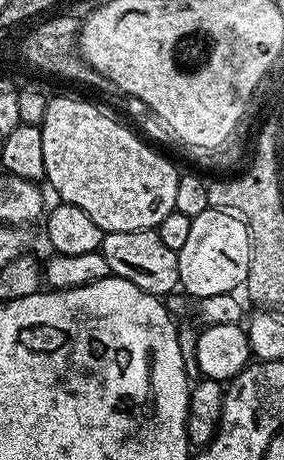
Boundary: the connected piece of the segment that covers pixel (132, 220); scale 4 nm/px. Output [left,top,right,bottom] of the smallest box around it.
[40,95,181,233]

